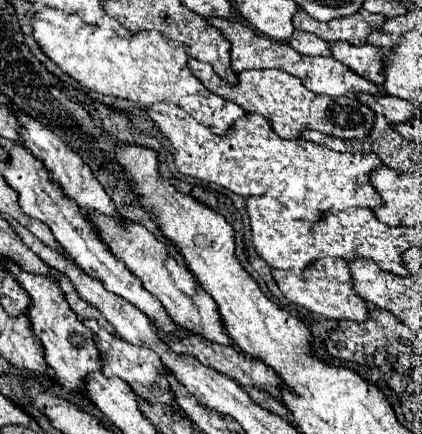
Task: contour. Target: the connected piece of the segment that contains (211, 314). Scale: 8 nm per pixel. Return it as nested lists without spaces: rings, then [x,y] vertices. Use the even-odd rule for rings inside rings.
[[[88,212],[88,216],[96,226],[96,230],[100,232],[100,238],[108,244],[108,248],[112,248],[112,252],[116,252],[116,258],[120,258],[132,274],[140,276],[142,286],[162,302],[166,312],[172,316],[172,320],[180,328],[192,334],[198,334],[210,342],[216,342],[222,346],[234,346],[234,342],[224,330],[222,316],[212,296],[204,292],[200,286],[196,288],[196,282],[188,272],[188,268],[180,266],[176,258],[170,258],[164,244],[160,244],[144,226],[138,226],[126,220],[124,228],[120,228],[120,224],[116,224],[116,220],[108,220],[108,216],[96,216],[96,212]]]

